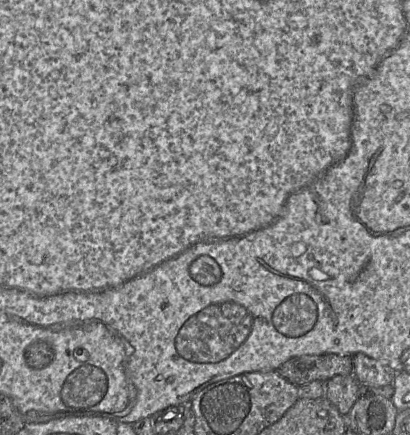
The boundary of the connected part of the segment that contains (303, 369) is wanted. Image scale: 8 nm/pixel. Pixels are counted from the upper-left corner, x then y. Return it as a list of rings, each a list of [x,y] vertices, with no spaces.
[[[300,355],[284,362],[277,372],[289,382],[303,386],[315,380],[327,382],[334,376],[353,375],[354,366],[351,356]]]

